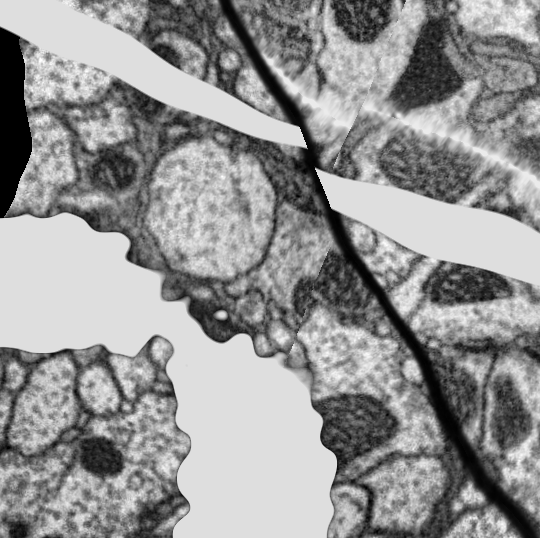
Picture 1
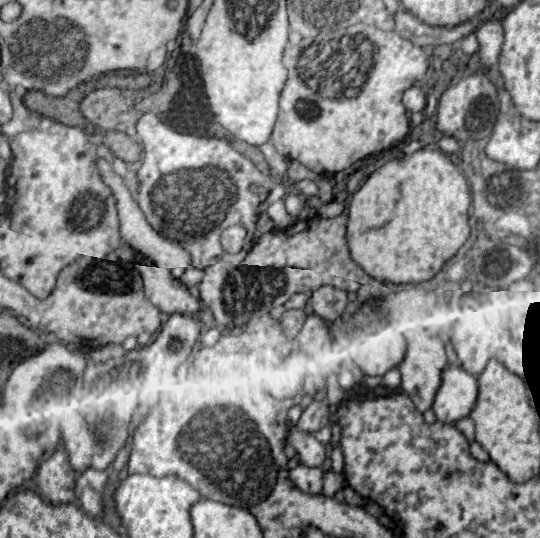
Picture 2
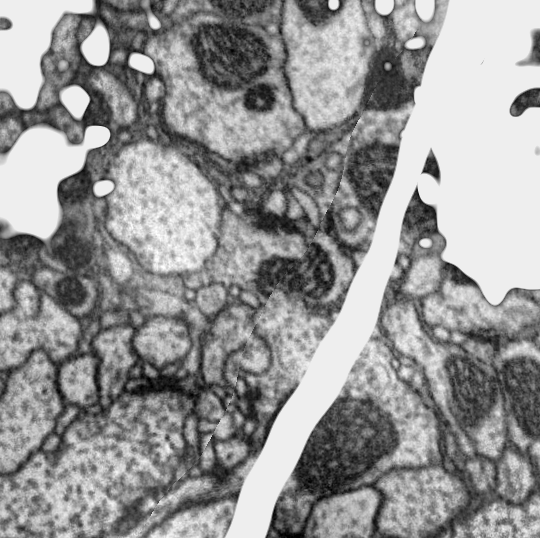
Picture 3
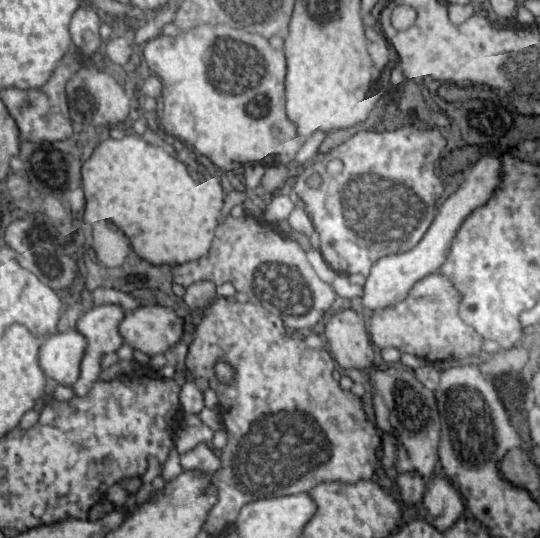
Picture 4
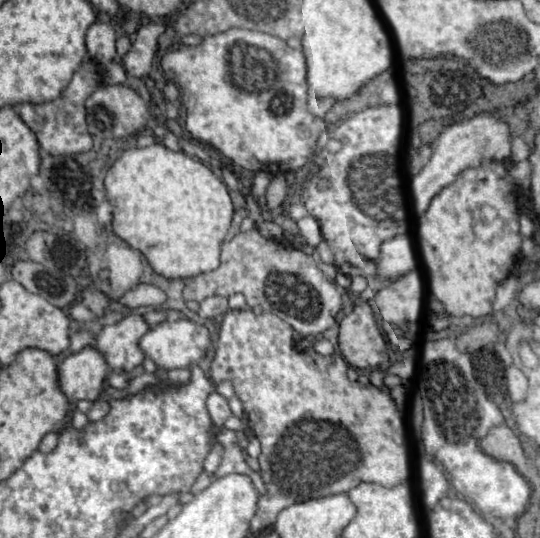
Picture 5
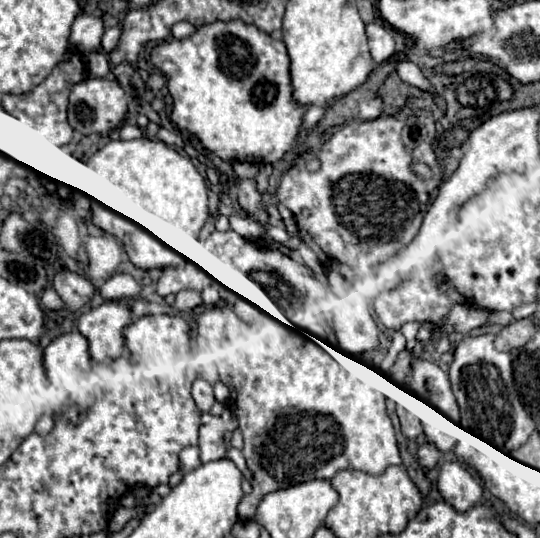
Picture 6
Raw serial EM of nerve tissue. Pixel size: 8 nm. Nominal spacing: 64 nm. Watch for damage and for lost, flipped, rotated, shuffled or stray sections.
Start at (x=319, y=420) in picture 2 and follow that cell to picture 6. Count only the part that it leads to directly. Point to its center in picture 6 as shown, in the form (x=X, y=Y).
(x=203, y=394)

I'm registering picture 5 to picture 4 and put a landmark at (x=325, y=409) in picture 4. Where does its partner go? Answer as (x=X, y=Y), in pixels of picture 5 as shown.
(x=348, y=412)

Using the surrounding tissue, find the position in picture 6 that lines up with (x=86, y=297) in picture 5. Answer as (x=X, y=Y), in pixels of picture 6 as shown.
(x=64, y=287)

